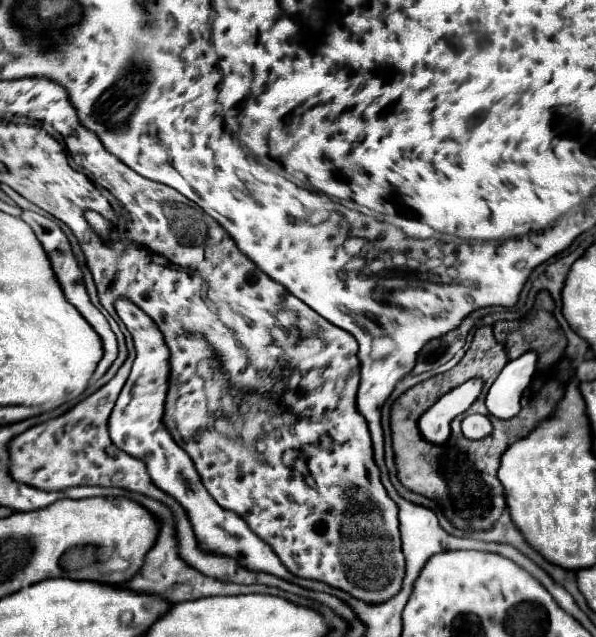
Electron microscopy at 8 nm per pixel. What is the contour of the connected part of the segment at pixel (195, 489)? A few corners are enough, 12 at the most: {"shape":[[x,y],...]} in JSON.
{"shape":[[136,303],[110,439],[182,503],[204,549],[300,585],[270,545],[202,485],[164,427],[170,349]]}

